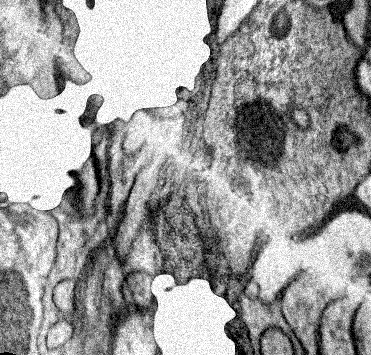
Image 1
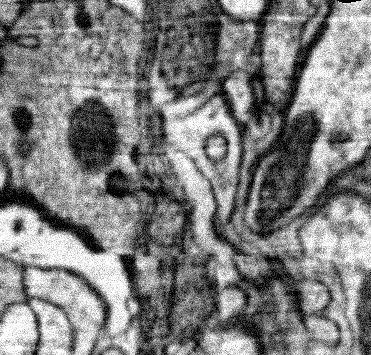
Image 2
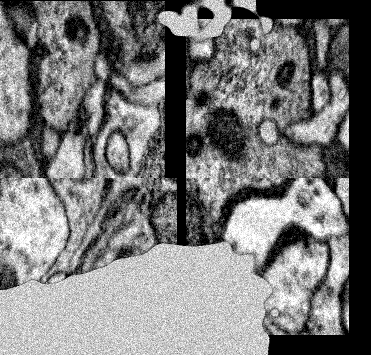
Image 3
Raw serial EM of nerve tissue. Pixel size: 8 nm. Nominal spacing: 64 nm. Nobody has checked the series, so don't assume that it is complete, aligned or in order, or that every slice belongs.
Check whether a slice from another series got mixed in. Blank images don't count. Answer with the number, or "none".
none

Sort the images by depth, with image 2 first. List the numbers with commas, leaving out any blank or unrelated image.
2, 1, 3

